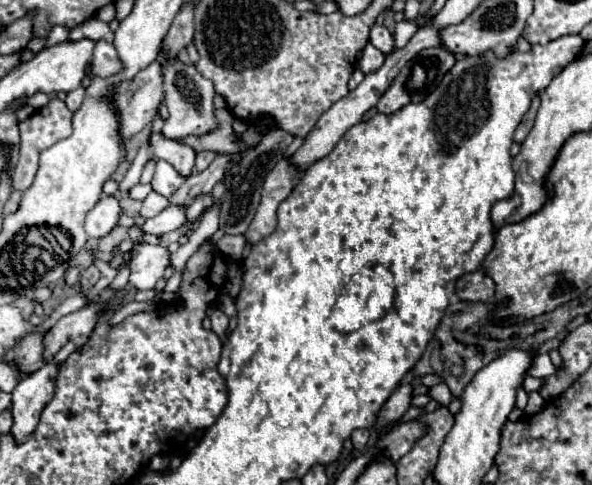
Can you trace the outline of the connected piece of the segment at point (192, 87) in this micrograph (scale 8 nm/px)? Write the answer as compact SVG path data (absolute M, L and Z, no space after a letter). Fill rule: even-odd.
M161 47L157 53L157 63L161 63L161 73L163 73L163 95L165 95L165 105L169 109L169 117L165 119L163 125L163 135L169 139L185 139L185 137L201 137L207 133L217 131L219 121L215 117L215 87L209 79L205 79L195 65L183 63L179 57L169 57L169 49Z

